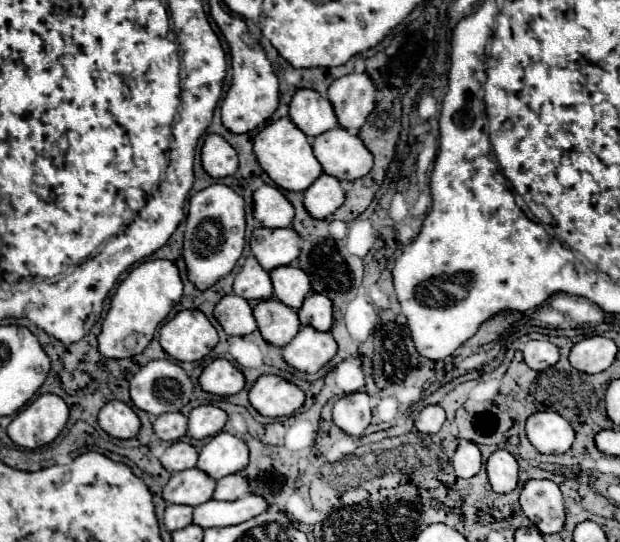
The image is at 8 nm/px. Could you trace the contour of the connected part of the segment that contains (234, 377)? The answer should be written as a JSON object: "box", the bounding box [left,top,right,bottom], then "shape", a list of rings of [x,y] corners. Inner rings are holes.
{"box":[200,358,246,396],"shape":[[[216,358],[200,374],[200,386],[206,392],[218,394],[218,396],[236,394],[244,388],[244,384],[246,384],[244,374],[232,362],[224,360],[224,358]]]}

